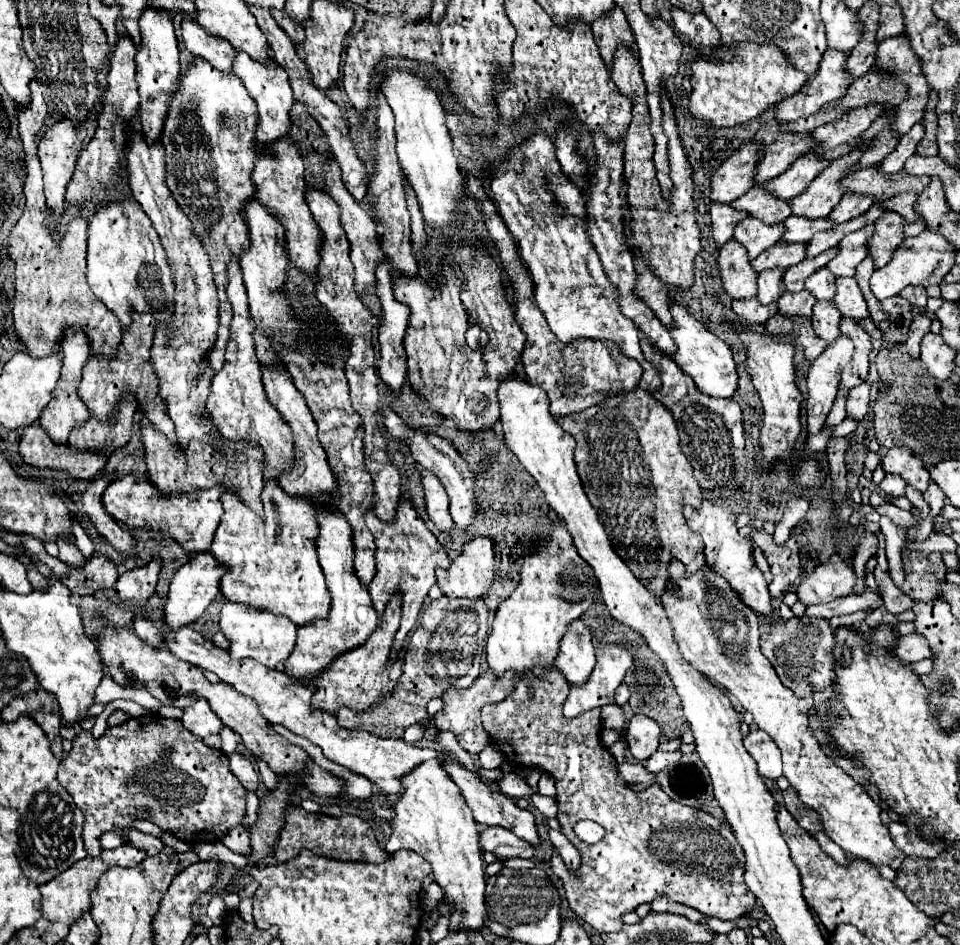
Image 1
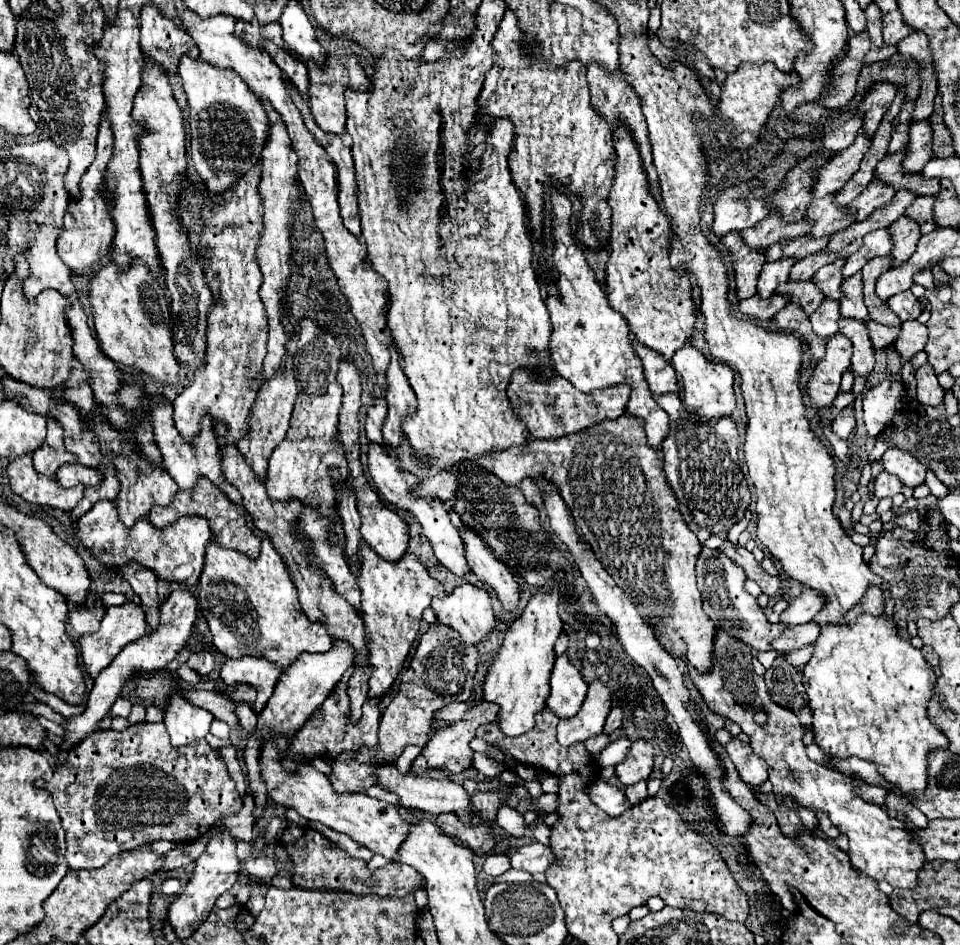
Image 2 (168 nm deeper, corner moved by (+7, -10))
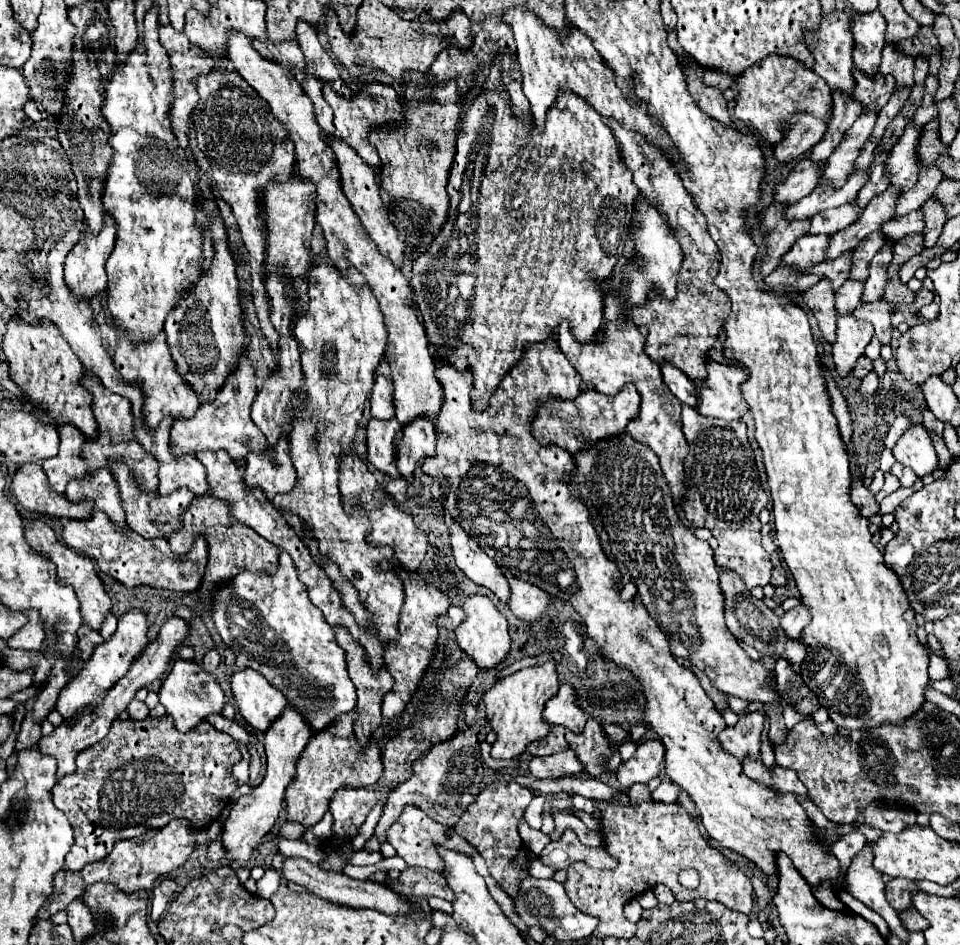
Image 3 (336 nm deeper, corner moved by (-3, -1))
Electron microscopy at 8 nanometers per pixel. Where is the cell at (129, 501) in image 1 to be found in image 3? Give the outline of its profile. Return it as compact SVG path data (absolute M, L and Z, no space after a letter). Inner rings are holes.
M99 510L93 514L91 522L65 522L61 538L67 546L95 560L99 572L107 574L127 588L151 586L171 592L193 592L199 588L207 566L207 542L203 536L195 540L189 554L179 558L171 554L167 540L145 540L139 538L139 534L135 534L133 530L115 530L115 526L111 526L111 522L107 522L107 516L99 514Z

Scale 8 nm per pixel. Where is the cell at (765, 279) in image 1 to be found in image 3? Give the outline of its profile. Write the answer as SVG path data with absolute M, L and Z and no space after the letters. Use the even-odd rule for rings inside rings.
M807 234L795 242L795 246L783 256L781 266L791 266L795 270L807 270L825 260L825 252L829 248L831 236L827 234Z

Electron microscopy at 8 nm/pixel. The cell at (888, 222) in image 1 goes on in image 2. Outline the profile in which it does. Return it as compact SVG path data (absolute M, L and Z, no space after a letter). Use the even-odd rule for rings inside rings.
M899 217L897 221L893 221L887 227L887 231L889 231L891 241L893 241L893 249L891 249L893 265L897 267L897 265L905 263L911 257L911 253L915 251L917 239L921 237L919 225L907 217Z

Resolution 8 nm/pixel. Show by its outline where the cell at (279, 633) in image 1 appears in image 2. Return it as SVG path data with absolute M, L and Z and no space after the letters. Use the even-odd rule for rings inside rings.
M243 655L239 659L225 659L221 667L221 679L229 683L253 683L257 687L257 703L253 705L253 711L259 713L267 699L273 693L273 687L281 675L281 667L271 663L265 657L249 657Z

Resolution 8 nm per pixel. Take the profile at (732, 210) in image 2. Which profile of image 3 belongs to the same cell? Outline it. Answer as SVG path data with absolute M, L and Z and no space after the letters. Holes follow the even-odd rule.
M803 158L795 170L789 174L787 182L775 186L775 202L781 202L781 204L793 204L793 202L799 202L801 198L809 196L821 182L821 176L823 176L823 168L825 168L825 162L813 162L811 158Z

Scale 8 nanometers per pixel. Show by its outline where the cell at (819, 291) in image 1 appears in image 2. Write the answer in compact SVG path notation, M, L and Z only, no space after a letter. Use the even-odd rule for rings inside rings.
M837 259L825 267L821 267L815 275L813 275L813 283L821 289L821 293L827 299L841 299L841 267L843 267L845 259Z

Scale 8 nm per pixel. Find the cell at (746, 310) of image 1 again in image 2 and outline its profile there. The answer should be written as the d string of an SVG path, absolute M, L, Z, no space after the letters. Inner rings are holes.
M753 295L749 299L741 299L737 311L753 321L769 321L787 303L789 303L787 295L773 295L769 299L761 299L759 295Z

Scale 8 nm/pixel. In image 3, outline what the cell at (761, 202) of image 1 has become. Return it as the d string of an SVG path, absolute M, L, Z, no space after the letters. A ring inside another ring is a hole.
M877 108L863 110L863 114L843 136L843 142L827 158L827 170L823 170L823 180L833 182L837 188L841 188L847 182L847 178L855 172L855 160L861 154L863 144L871 136L877 114L879 114Z

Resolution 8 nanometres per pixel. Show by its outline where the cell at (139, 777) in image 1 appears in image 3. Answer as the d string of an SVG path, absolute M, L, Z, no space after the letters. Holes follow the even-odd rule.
M169 714L161 718L147 716L145 720L117 718L107 738L77 754L75 774L59 780L57 786L53 786L53 802L67 816L75 832L75 844L65 856L65 868L81 870L85 864L103 860L113 850L117 840L137 838L139 834L165 826L171 820L191 820L199 826L215 822L237 790L231 768L239 760L241 752L235 740L229 734L219 732L209 722L199 722L193 730L183 734L175 728Z

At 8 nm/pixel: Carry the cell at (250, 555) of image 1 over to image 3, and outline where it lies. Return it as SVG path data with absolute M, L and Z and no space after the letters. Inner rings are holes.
M287 552L279 556L279 570L277 574L269 576L263 572L241 572L235 582L223 586L215 594L213 604L213 620L221 640L233 650L235 662L233 672L255 668L255 672L263 674L271 686L275 686L299 714L309 722L313 734L331 726L339 714L351 712L357 704L355 686L347 676L343 648L335 642L335 632L327 622L323 622L323 614L319 614L317 606L311 606L307 598L307 588L297 576L295 564Z

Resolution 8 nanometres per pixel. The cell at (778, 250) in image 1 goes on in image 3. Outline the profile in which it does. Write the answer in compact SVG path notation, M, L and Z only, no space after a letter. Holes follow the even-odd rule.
M855 202L843 204L839 208L823 210L811 218L809 234L835 234L835 232L843 230L845 226L857 222L861 212L863 210L859 206L855 206Z

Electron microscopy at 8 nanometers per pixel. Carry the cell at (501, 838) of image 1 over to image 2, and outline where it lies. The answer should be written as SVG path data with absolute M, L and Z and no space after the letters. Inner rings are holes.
M531 843L519 849L507 849L503 855L509 857L513 869L523 869L529 873L537 873L537 871L543 873L555 861L551 849L541 843Z

